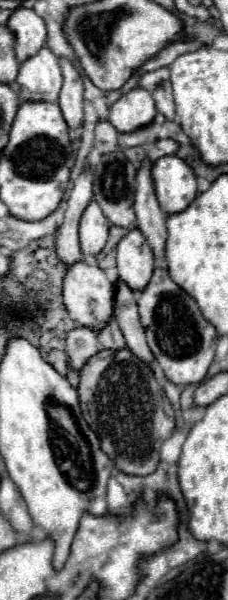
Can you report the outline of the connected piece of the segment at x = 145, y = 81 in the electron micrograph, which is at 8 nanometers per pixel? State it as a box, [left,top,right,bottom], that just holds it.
[140,69,170,93]

